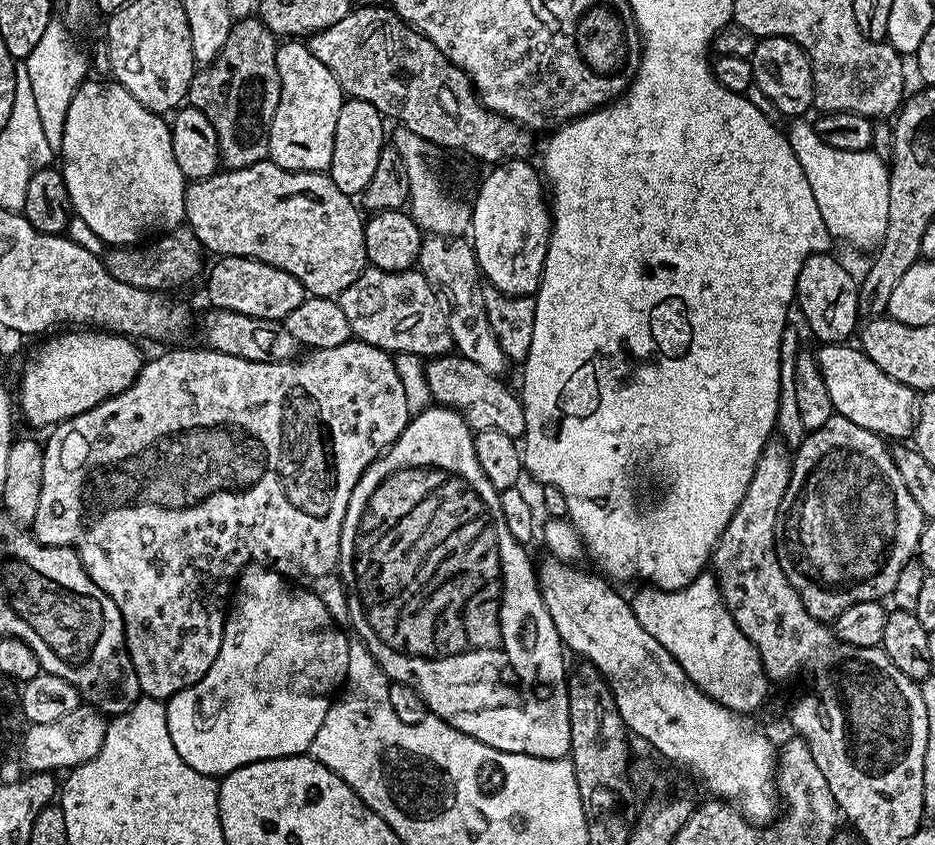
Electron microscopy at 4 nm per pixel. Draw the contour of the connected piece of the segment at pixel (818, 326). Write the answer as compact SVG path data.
M820 250L813 255L804 257L802 270L796 274L796 294L794 297L795 303L797 305L800 303L800 312L804 315L804 320L808 323L809 330L820 339L819 343L821 345L842 344L851 341L850 338L852 336L853 339L854 333L858 328L858 321L861 319L858 310L860 286L857 277L848 273L847 263L840 261L839 264L834 257L828 255L832 254Z

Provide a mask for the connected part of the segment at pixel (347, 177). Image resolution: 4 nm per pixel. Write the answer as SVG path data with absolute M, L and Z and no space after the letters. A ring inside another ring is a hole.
M345 99L342 110L338 110L338 126L334 126L334 154L327 175L342 194L356 198L366 190L374 170L378 166L378 154L386 147L384 140L385 117L370 102Z

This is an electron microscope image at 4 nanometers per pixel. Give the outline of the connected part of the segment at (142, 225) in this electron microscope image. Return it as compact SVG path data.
M85 79L66 110L66 128L58 149L64 155L68 203L102 242L136 246L161 230L181 227L186 181L174 162L169 121L138 102L115 80L92 79Z

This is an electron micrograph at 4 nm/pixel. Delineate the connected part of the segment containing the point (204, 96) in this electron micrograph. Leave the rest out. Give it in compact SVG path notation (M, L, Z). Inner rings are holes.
M259 18L237 19L216 59L192 78L187 103L210 118L221 142L220 159L225 169L245 168L269 159L265 140L280 97L277 47L277 37Z

